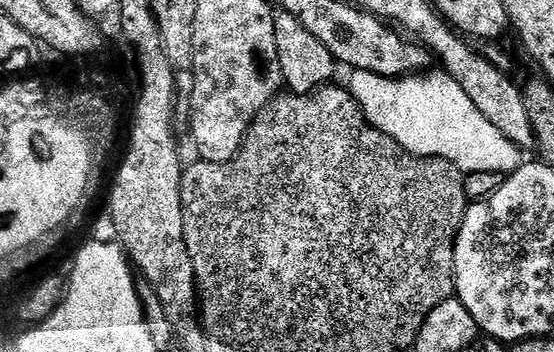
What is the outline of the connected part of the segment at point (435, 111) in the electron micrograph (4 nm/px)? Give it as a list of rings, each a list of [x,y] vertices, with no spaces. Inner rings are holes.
[[[355,70],[351,74],[352,85],[350,92],[359,103],[364,117],[376,129],[381,129],[386,135],[393,137],[404,148],[405,153],[412,153],[415,157],[444,157],[450,163],[460,168],[461,173],[477,173],[478,171],[494,171],[495,173],[510,174],[525,164],[525,154],[474,107],[470,95],[458,87],[458,83],[449,73],[443,71],[425,72],[423,75],[409,75],[406,77],[383,77],[374,75],[370,71]]]

